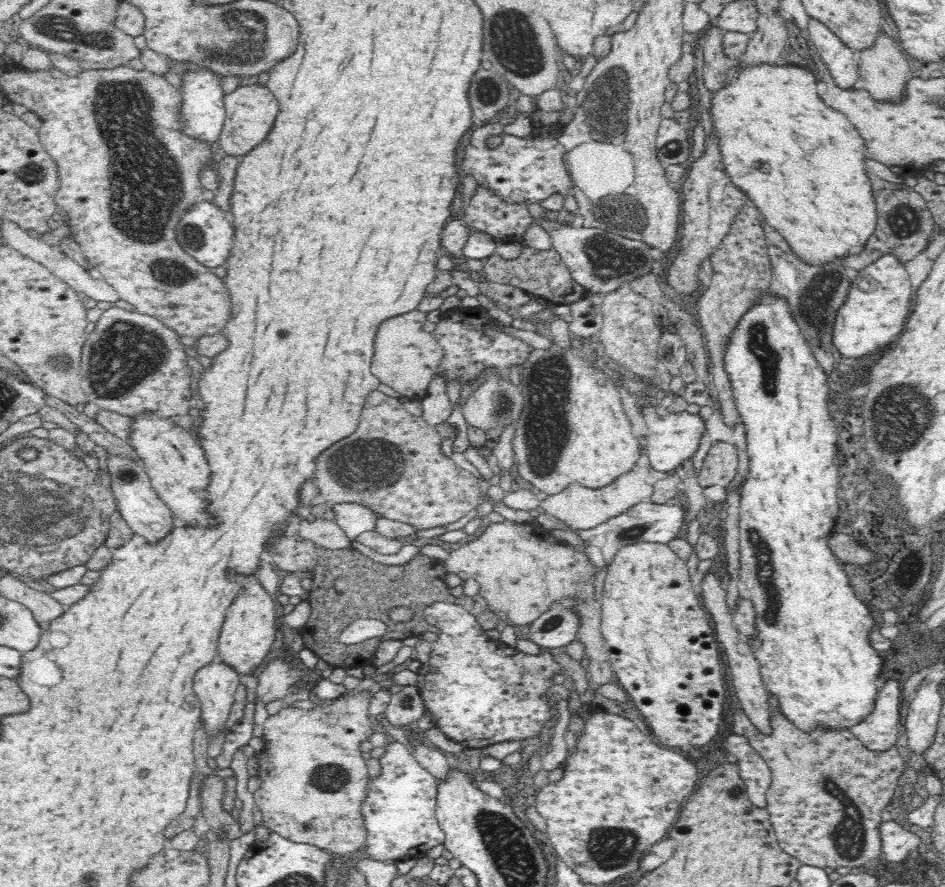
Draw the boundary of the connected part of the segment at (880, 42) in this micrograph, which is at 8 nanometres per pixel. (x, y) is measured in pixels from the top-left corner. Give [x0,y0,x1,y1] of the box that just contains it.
[858,30,910,102]

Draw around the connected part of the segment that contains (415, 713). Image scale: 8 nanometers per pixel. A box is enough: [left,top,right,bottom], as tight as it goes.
[382,686,424,736]

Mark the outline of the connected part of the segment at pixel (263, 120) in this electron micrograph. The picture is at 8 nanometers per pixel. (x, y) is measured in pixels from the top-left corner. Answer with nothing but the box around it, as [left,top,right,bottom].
[218,83,279,158]

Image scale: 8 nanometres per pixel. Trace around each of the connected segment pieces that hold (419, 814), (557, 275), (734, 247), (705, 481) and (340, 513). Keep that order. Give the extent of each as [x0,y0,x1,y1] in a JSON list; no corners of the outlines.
[[362,741,445,862],[482,245,587,305],[696,205,772,429],[696,441,738,488],[333,503,379,541]]

